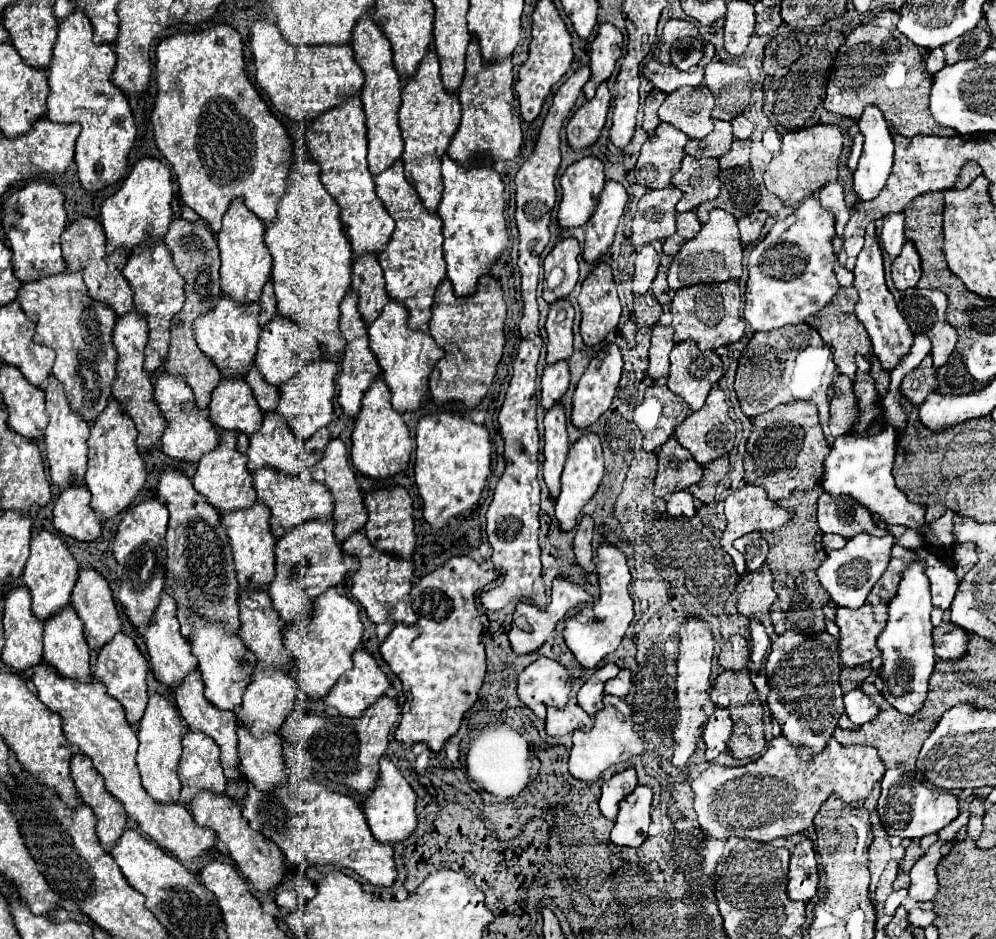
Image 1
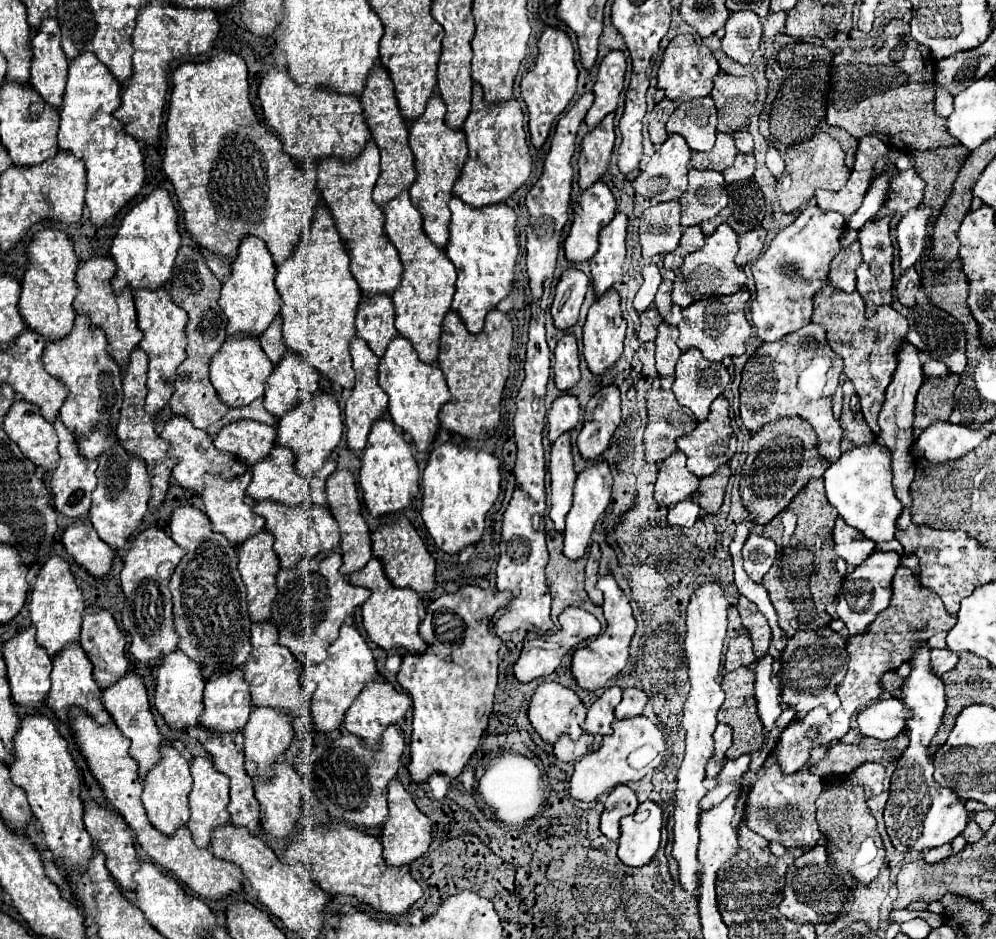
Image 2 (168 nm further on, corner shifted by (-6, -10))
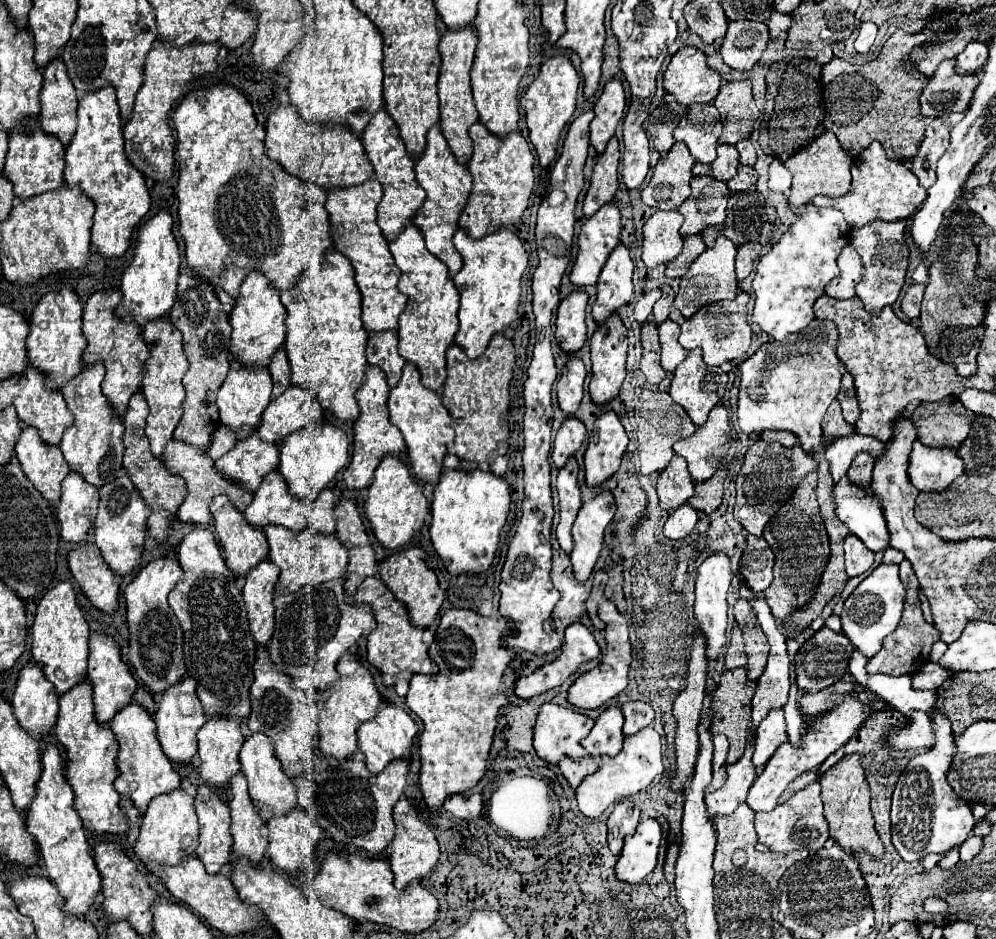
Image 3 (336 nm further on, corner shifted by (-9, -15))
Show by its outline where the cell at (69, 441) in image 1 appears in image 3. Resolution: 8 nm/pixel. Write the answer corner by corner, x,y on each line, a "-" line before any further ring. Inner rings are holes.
69,473
63,479
63,495
57,509
57,519
61,523
63,541
83,545
91,543
93,523
99,507
99,493
93,485
83,481
79,475

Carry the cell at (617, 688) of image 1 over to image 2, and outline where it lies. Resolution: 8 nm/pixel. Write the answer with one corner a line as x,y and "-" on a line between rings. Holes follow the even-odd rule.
626,688
622,694
622,702
616,706
616,716
618,718
632,718
642,714
644,706
646,706
646,694
638,688

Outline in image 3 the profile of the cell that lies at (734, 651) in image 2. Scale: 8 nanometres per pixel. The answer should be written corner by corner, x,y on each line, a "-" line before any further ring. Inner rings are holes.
733,627
731,629
731,635
729,635
727,649
725,649
725,667
727,669
745,667
745,663
747,663
747,657
745,657
745,651
743,651
741,629
739,627

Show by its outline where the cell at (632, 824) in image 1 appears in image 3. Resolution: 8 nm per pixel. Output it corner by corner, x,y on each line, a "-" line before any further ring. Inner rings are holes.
643,817
635,835
625,839
623,851
615,865
619,881
641,883
657,865
657,849
661,841
661,827
655,819

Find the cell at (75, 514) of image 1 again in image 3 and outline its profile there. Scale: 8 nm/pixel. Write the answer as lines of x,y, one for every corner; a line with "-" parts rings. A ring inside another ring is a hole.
83,543
75,551
71,551
69,569
73,573
73,579
79,583
83,595
95,609
103,613
117,611
119,581
99,555
95,543

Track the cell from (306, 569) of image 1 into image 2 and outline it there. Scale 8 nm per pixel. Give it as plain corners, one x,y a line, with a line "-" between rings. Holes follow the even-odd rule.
338,550
302,558
292,568
278,572
278,596
272,604
272,622
280,630
280,644
286,646
304,666
326,660
326,650
336,638
340,626
352,618
354,610
370,596
370,588
352,586
340,574
342,556

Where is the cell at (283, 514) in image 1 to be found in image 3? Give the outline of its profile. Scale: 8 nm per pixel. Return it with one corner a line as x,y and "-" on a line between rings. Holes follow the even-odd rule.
267,525
263,533
269,543
269,559
279,567
275,595
287,595
301,587
317,587
323,581
345,577
347,549
343,549
335,535
311,535
307,527
295,533
279,525

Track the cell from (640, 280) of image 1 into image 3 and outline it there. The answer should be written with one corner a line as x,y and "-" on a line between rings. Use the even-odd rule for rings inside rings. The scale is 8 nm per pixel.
653,289
653,291
649,291
641,301
637,301
637,305
635,305
635,309
633,309
633,315
635,315
635,319
639,321
639,323
645,323
647,319
649,319
649,315
651,315
651,309
653,309
653,305
655,305
655,301
661,297
661,291
659,289

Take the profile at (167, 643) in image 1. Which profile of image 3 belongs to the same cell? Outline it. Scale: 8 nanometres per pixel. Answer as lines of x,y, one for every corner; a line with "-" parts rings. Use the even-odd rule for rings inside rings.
185,677
181,683
165,691
161,695
153,719
157,725
157,739
161,743
163,753
169,757
169,761
177,765
191,765
197,757
197,731
207,723
207,717
203,715
203,707
195,693
195,679

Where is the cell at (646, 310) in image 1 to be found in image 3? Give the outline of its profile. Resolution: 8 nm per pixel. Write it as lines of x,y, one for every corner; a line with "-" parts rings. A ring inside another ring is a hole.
649,319
643,329
641,329
641,343
645,351
659,351
659,335
657,335
657,323
653,319

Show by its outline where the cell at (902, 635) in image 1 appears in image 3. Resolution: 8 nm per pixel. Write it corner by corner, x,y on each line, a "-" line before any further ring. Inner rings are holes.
935,709
931,715
937,743
931,751
921,753
909,761
893,791
893,845
905,861
921,861
929,853
945,853
953,847
959,847
975,827
971,805
965,799
959,799
959,795
955,795
947,783
947,771
955,757
955,741
949,719

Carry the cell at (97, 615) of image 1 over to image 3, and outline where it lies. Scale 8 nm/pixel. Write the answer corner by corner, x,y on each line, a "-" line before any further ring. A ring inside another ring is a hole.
93,633
91,641
89,641
89,683
93,687
95,719
103,727
109,727
115,713
119,713
123,707
133,703
133,693
137,689
137,683
135,683
129,667
121,661
117,643
103,633

